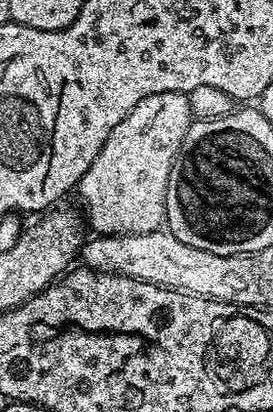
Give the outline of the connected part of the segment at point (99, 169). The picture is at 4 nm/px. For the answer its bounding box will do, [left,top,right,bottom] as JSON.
[78,91,193,234]

